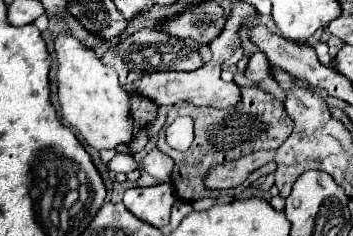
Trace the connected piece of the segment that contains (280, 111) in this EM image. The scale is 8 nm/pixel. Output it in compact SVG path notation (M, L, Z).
M241 88L241 92L243 100L239 102L239 106L227 110L217 110L211 106L197 108L189 102L179 102L171 108L167 122L173 122L177 116L191 116L195 122L195 140L187 152L173 152L165 142L165 130L159 132L157 148L175 160L173 186L181 200L193 202L199 198L217 196L219 192L203 186L203 178L215 164L225 164L227 160L237 160L257 150L277 150L293 132L293 118L277 98L263 92L261 88Z

